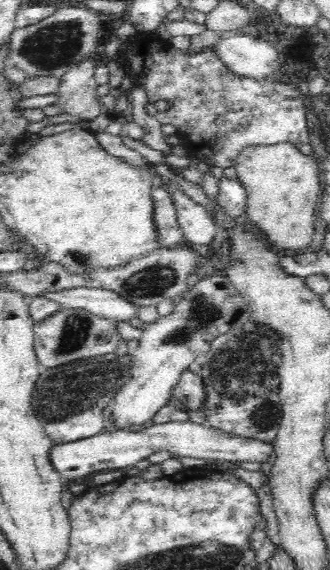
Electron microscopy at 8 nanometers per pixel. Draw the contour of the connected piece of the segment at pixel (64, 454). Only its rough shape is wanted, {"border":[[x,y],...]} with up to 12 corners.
{"border":[[196,423],[101,432],[53,445],[70,483],[166,450],[204,461],[260,462],[273,445]]}

